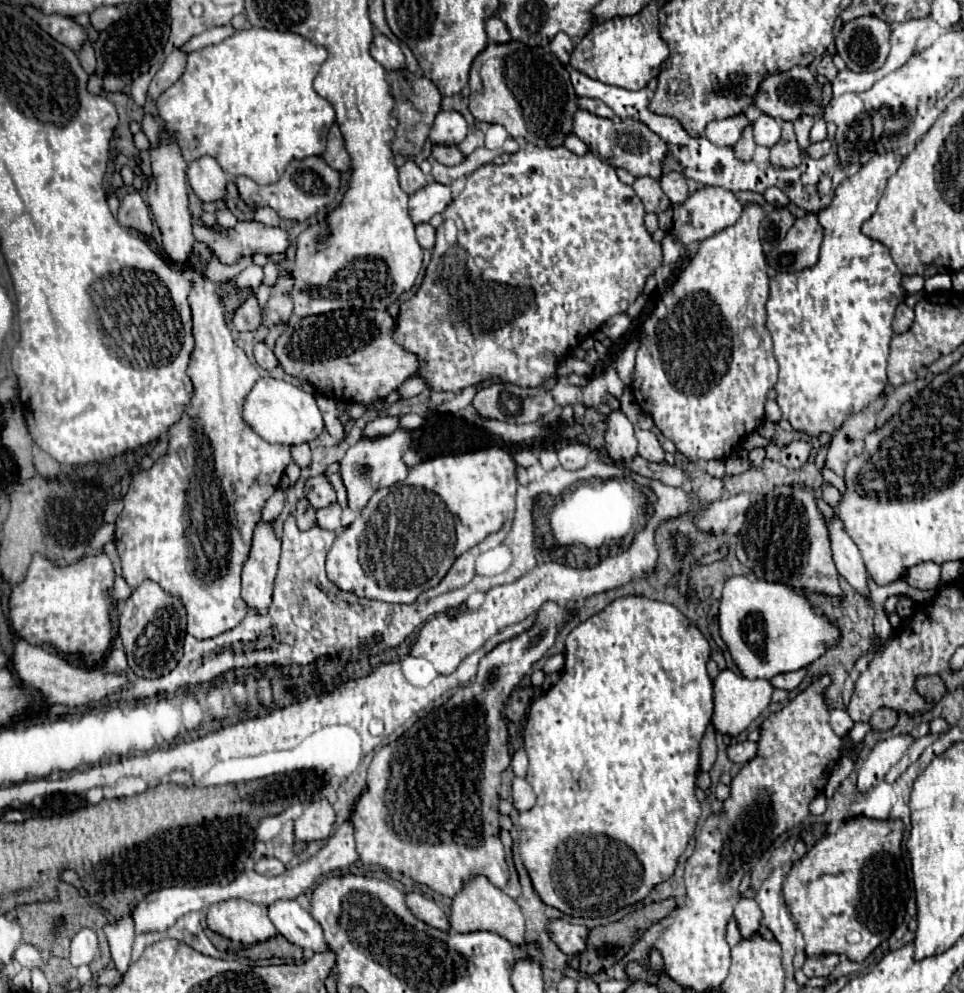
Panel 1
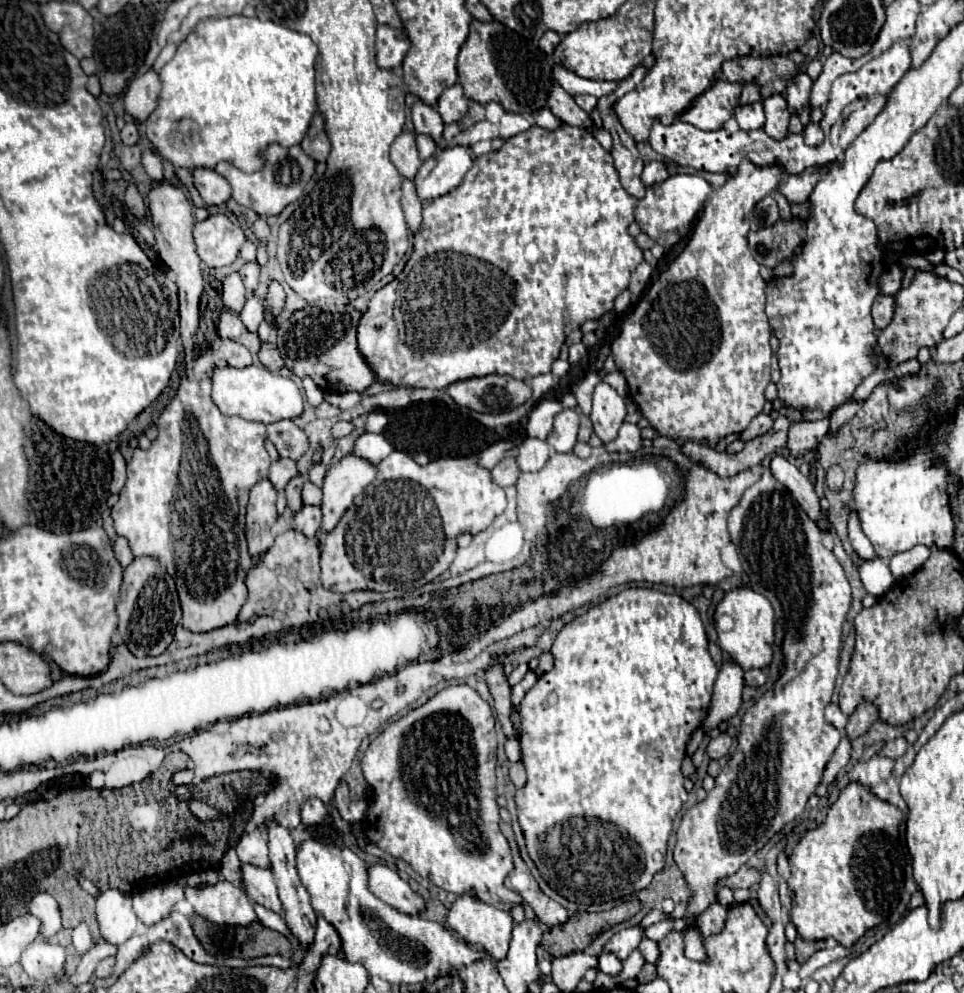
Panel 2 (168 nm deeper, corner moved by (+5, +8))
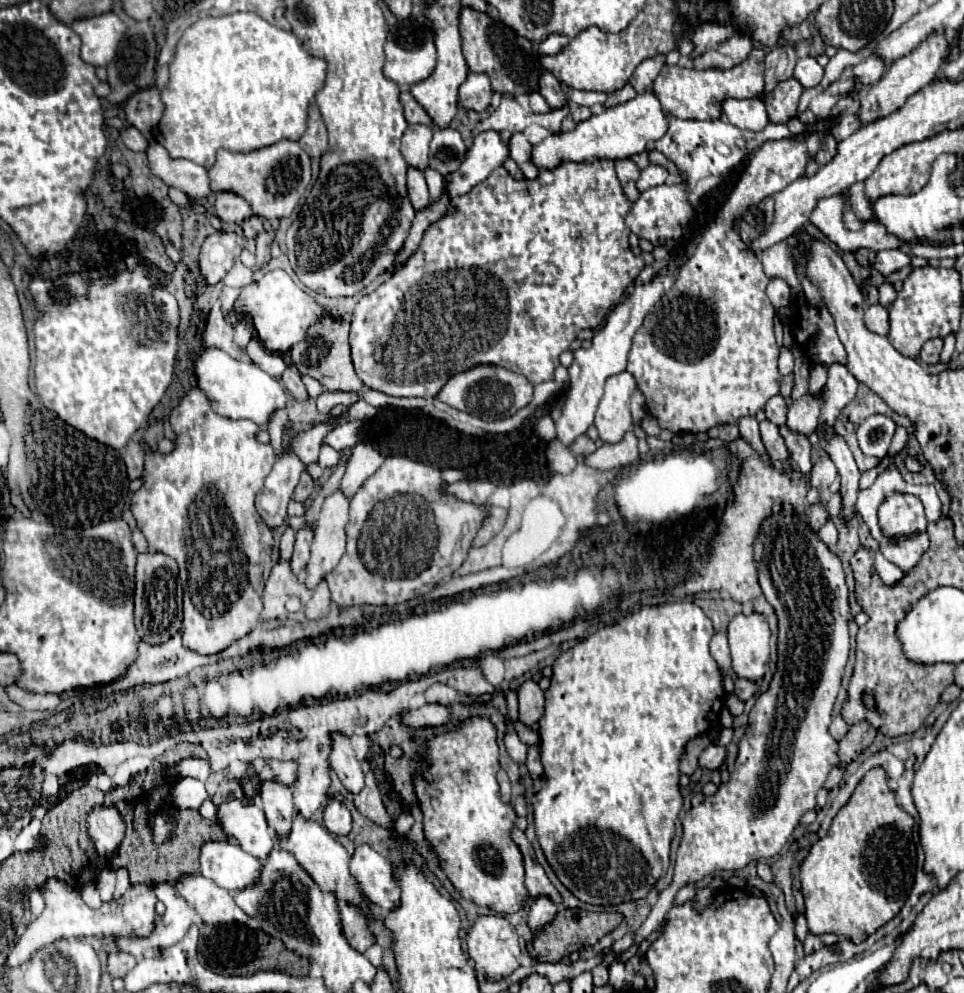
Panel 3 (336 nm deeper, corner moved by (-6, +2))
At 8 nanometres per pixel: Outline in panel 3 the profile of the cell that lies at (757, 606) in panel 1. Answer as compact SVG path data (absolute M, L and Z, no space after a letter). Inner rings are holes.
M736 614L728 624L732 670L738 678L760 680L770 660L770 628L762 614Z

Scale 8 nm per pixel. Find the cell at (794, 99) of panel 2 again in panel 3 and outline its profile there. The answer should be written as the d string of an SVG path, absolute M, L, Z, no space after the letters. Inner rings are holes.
M806 56L806 58L798 58L796 68L794 68L794 78L804 86L818 86L820 80L824 76L824 68L816 62L816 58Z

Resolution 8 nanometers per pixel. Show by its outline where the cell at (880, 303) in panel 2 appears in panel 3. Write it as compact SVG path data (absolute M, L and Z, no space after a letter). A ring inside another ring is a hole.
M872 304L864 310L864 324L874 334L886 336L888 334L888 310L880 304Z

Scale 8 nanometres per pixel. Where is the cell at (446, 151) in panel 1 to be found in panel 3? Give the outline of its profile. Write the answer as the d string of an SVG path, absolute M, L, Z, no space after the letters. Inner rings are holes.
M408 90L400 92L400 104L404 108L404 118L410 122L410 124L428 124L432 126L432 120L428 118L428 114L424 112L424 108L412 98L412 94Z

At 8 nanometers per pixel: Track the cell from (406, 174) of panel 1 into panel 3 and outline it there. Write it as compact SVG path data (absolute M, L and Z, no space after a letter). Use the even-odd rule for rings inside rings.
M408 124L402 136L402 156L408 166L424 170L428 166L428 144L432 140L432 128L426 124Z

